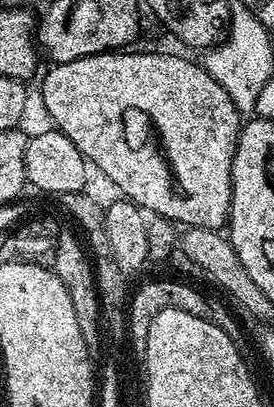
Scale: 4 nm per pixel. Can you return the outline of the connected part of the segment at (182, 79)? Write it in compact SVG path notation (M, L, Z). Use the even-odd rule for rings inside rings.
M116 50L102 52L96 56L77 58L73 62L65 62L48 67L43 76L43 108L58 131L64 132L81 150L81 154L92 165L95 164L120 188L122 195L139 208L156 216L164 216L183 226L192 228L222 229L228 223L231 214L231 171L233 170L233 154L237 150L237 138L241 127L241 113L233 106L233 98L213 82L213 78L204 70L202 63L186 60L183 56L170 56L167 52L135 52L136 50Z

